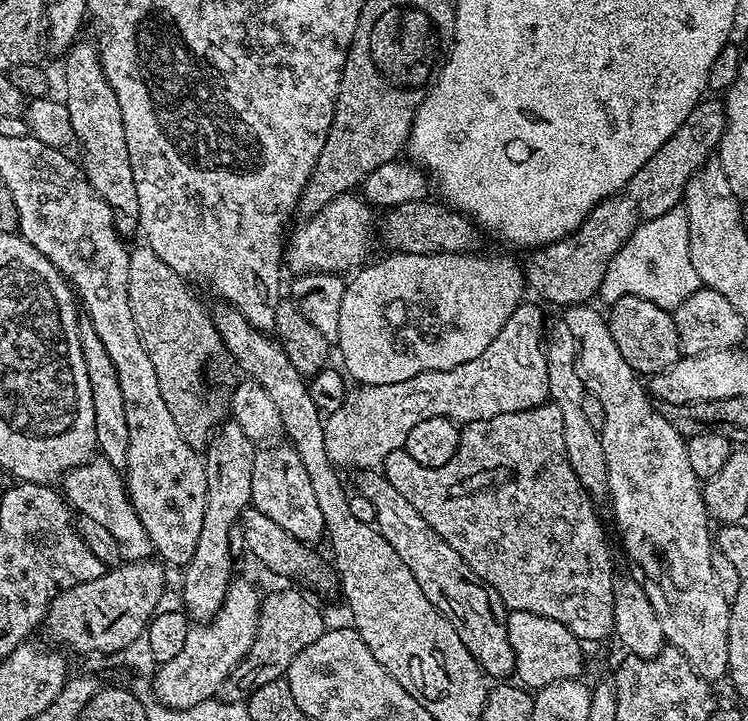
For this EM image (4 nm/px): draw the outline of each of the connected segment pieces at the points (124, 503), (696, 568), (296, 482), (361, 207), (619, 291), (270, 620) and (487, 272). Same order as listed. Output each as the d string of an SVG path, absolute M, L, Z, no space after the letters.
M94 456L87 463L72 468L62 478L63 495L73 509L83 516L96 519L118 541L121 559L146 560L154 549L146 534L146 526L138 518L132 501L128 499L127 485L119 469L110 466L101 456Z
M591 303L565 307L562 322L576 339L576 365L585 393L598 398L598 402L602 402L602 410L606 410L604 424L598 431L606 450L607 495L612 496L612 512L616 515L616 524L620 527L620 536L624 539L624 548L628 551L629 558L644 571L643 579L647 581L644 592L662 622L665 641L686 656L690 666L700 677L715 682L720 677L723 679L728 670L730 601L722 598L722 590L718 590L718 582L714 582L714 536L710 528L708 532L710 517L704 505L702 481L696 477L694 470L690 470L685 437L680 436L678 430L674 430L666 422L659 407L650 399L641 377L626 362L626 358L622 358L618 346L614 346L605 313L592 307Z
M281 442L273 448L261 447L254 458L251 507L262 510L266 518L278 522L282 530L294 534L294 538L305 542L316 542L325 535L322 510L318 510L318 498L314 498L314 486L310 486L310 474L302 466L302 458L291 444Z
M355 191L342 194L334 198L334 202L326 202L320 212L315 212L313 216L307 217L303 221L304 225L292 236L292 241L287 241L286 251L283 253L282 260L292 274L307 274L309 272L334 272L337 274L347 273L347 268L356 270L369 259L368 251L374 244L374 208L360 194Z
M677 206L658 218L643 221L634 234L630 234L618 254L610 258L598 296L608 306L618 302L618 298L637 296L654 302L654 306L659 308L674 310L701 287L698 270L694 270L694 262L690 262L690 230L686 210L683 206Z
M280 590L261 599L254 642L236 669L224 679L222 696L228 702L247 701L248 695L266 682L281 679L301 650L316 642L327 631L327 623L317 606L296 590Z
M397 252L385 255L381 264L369 263L355 273L353 280L344 285L342 294L342 310L338 310L338 345L340 356L344 359L342 368L349 377L357 381L357 385L389 384L390 382L406 382L406 378L414 378L423 372L441 372L454 366L462 366L462 362L470 362L470 358L478 358L494 338L498 338L498 330L506 326L510 314L514 314L517 304L521 303L523 292L526 292L526 281L519 263L515 264L508 256L480 256L470 252L434 252L421 254L419 252Z

